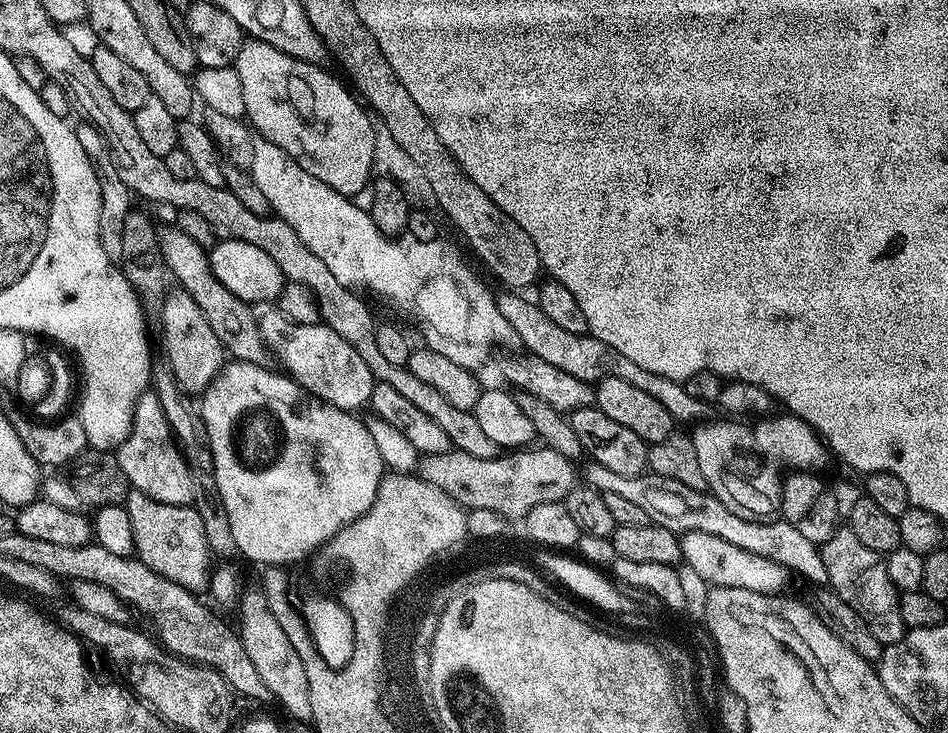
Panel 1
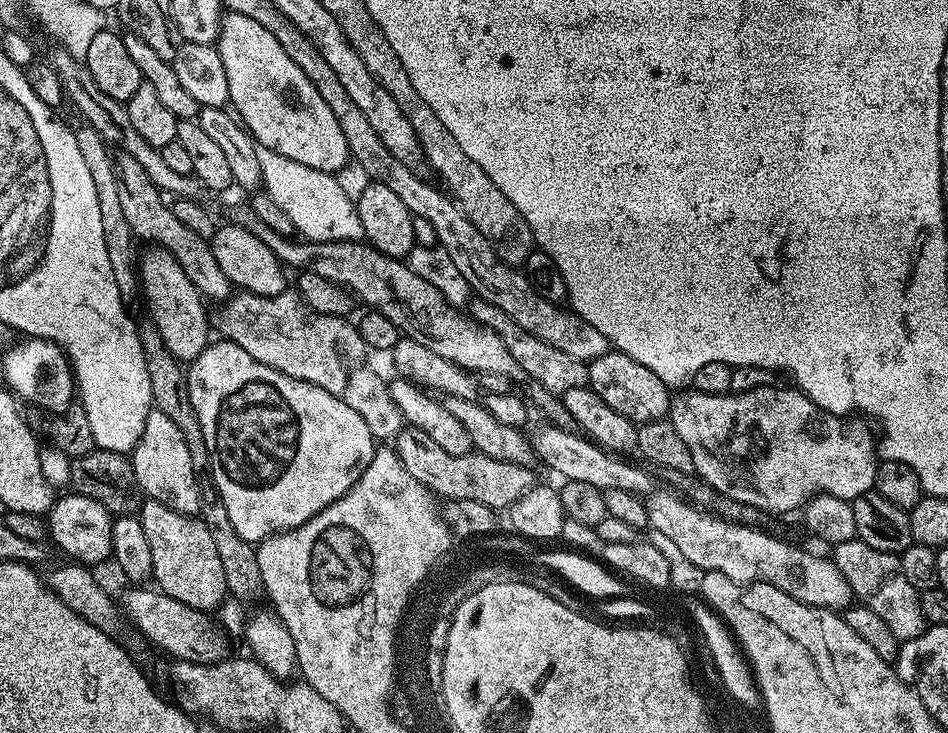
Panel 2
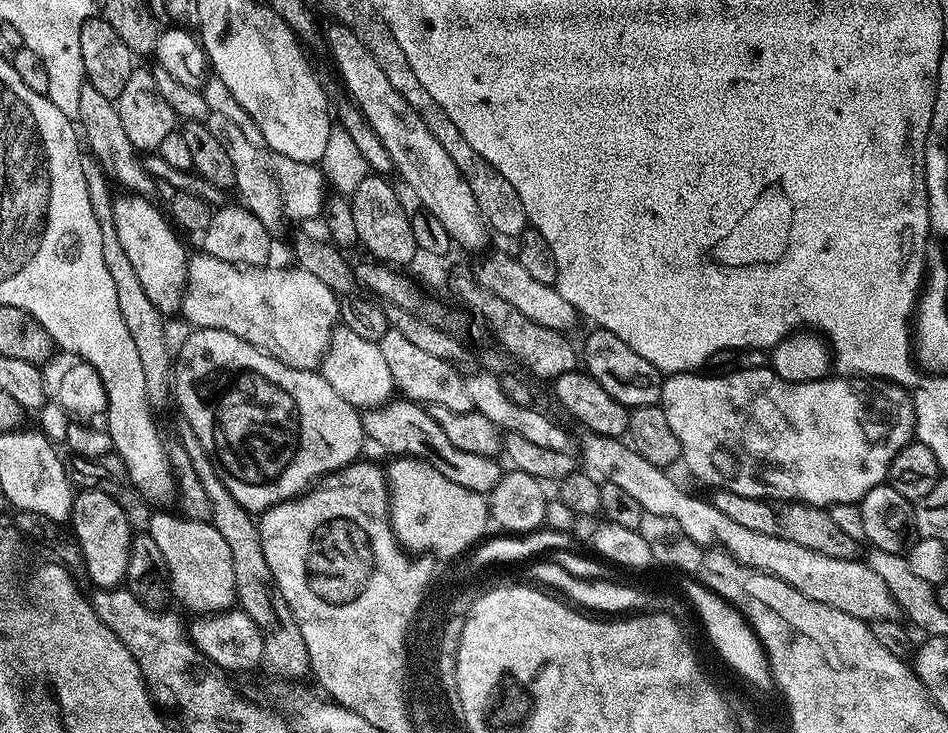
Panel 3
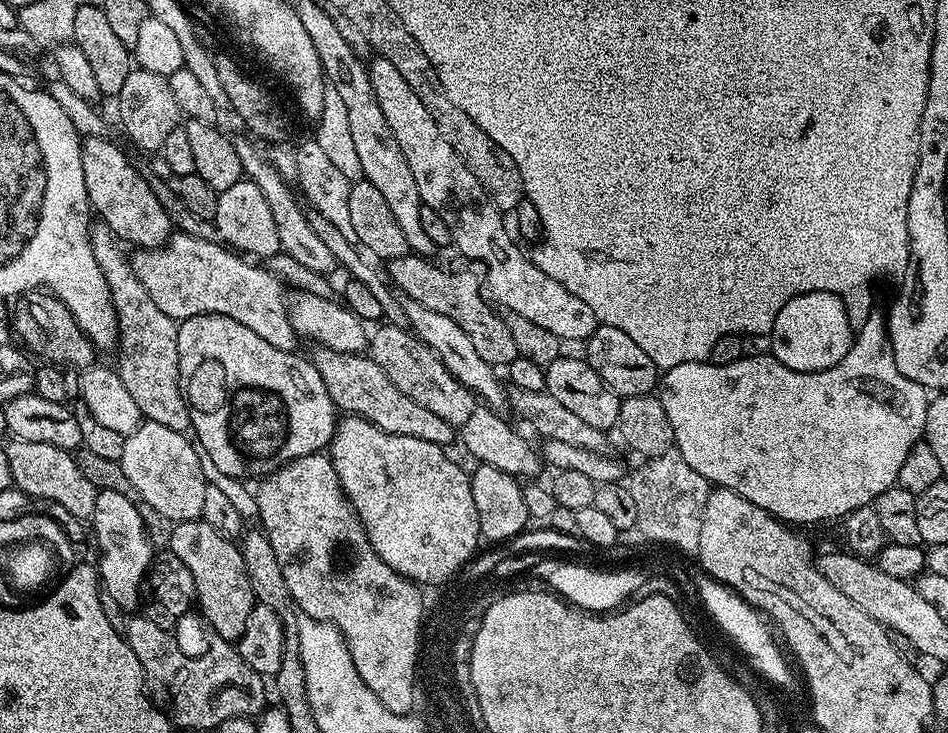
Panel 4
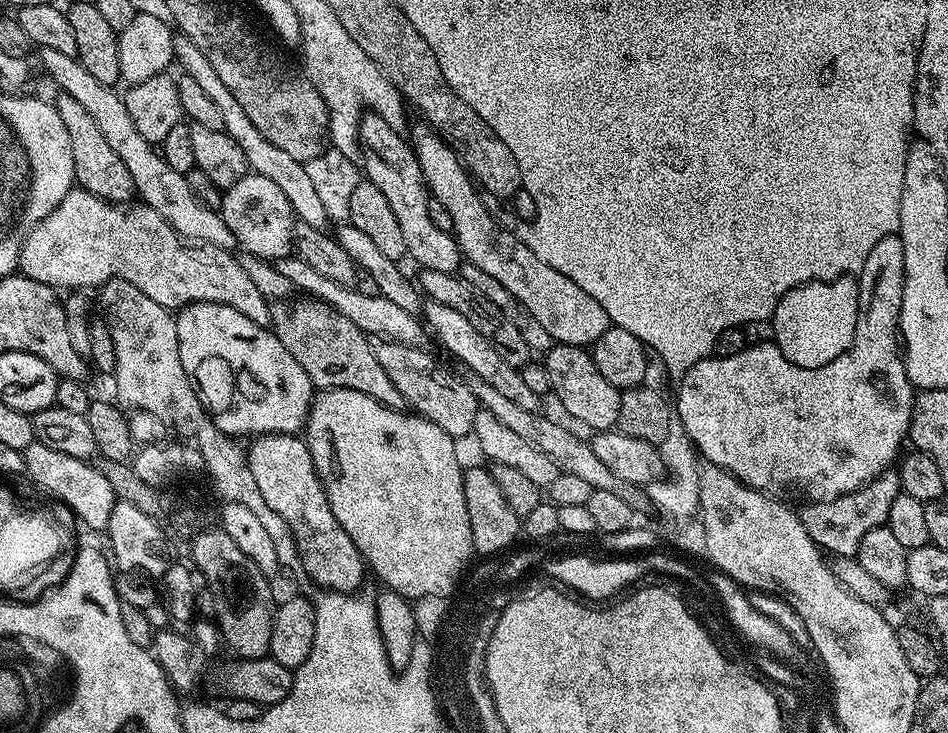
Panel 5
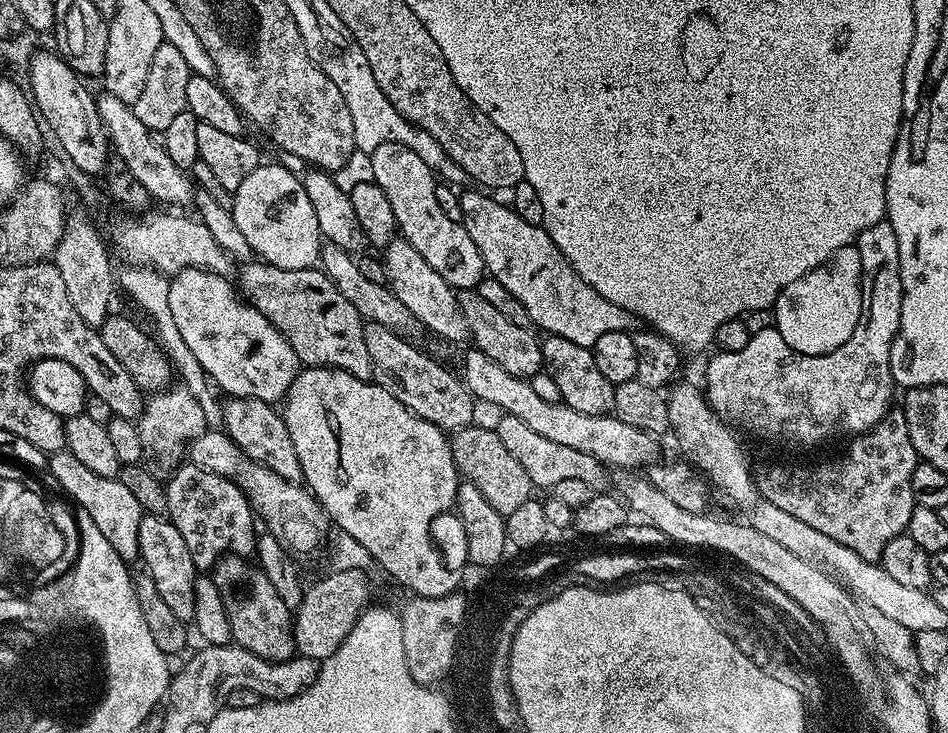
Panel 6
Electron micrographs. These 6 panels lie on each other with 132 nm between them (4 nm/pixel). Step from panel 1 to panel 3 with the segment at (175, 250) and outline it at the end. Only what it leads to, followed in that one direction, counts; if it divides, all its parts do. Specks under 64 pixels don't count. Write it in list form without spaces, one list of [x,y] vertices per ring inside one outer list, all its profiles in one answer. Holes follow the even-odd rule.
[[[87,82],[82,86],[82,94],[78,101],[78,128],[86,141],[87,151],[96,158],[106,177],[113,181],[116,179],[126,187],[123,189],[131,193],[147,196],[152,194],[151,191],[156,186],[155,181],[143,169],[141,153],[132,145],[130,138],[126,138],[126,130],[118,118],[115,103],[98,90],[94,90],[94,86],[90,86]]]

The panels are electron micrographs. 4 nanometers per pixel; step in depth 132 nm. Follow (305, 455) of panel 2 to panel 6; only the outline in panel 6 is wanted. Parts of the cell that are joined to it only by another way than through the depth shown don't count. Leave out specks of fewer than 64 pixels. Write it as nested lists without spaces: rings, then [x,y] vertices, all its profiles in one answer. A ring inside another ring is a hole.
[[[187,268],[169,279],[169,290],[170,309],[174,314],[175,325],[178,326],[183,341],[190,346],[191,353],[197,358],[208,380],[217,389],[220,387],[222,391],[228,392],[224,394],[229,397],[254,398],[271,405],[283,401],[285,394],[290,390],[290,382],[294,382],[297,372],[302,367],[300,359],[294,354],[284,335],[257,308],[242,298],[229,277],[219,276],[201,268]]]

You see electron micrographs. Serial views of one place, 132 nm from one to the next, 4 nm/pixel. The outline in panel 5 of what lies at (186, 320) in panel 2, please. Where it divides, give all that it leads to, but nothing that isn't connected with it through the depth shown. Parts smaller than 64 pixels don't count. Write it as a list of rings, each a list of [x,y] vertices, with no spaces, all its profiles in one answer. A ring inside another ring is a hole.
[[[65,94],[58,96],[55,97],[54,103],[62,118],[62,126],[66,126],[66,134],[70,134],[70,154],[74,154],[76,171],[75,183],[90,194],[109,200],[112,204],[131,201],[135,193],[135,184],[131,180],[130,173],[113,147],[106,142],[105,135],[98,130],[98,125],[91,118],[89,111],[74,97]]]

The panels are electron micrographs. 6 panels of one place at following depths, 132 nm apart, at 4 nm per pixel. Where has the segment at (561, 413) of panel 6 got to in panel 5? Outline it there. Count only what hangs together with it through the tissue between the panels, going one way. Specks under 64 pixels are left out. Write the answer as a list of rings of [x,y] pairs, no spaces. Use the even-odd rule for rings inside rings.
[[[294,254],[275,261],[274,267],[280,274],[289,278],[295,289],[299,291],[302,289],[305,291],[303,292],[305,295],[313,299],[320,299],[330,305],[336,312],[362,329],[365,335],[396,340],[400,344],[410,345],[413,348],[427,347],[428,340],[430,342],[429,333],[421,319],[415,313],[410,313],[402,306],[395,305],[385,296],[366,296],[349,285],[342,285],[331,281],[330,278],[323,278],[318,270],[314,270],[312,266]]]

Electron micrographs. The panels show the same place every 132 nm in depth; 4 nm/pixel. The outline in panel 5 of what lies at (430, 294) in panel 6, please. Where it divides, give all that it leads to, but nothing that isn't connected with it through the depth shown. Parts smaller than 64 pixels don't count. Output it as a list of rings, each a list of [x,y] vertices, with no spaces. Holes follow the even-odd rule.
[[[428,302],[423,305],[422,318],[435,342],[437,340],[454,359],[461,360],[469,368],[467,371],[471,375],[482,378],[482,382],[490,382],[494,390],[499,390],[506,398],[511,398],[517,406],[522,406],[522,410],[541,411],[541,396],[526,387],[520,369],[510,366],[510,362],[502,359],[502,354],[498,354],[498,350],[494,350],[494,346],[490,346],[490,342],[486,342],[482,334],[478,334],[477,328],[471,324],[470,318],[466,318],[466,314],[458,314],[458,310],[450,310],[450,306]]]

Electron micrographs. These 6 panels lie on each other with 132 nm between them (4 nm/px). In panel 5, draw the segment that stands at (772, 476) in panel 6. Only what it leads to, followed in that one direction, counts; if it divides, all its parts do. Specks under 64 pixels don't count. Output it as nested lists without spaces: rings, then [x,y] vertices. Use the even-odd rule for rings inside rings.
[[[895,471],[884,472],[878,479],[864,484],[857,492],[839,496],[833,500],[817,500],[805,503],[799,509],[802,526],[806,526],[806,534],[825,553],[833,552],[833,557],[855,557],[858,542],[870,534],[870,530],[885,527],[888,523],[890,506],[894,506],[894,498],[901,494],[900,477]]]

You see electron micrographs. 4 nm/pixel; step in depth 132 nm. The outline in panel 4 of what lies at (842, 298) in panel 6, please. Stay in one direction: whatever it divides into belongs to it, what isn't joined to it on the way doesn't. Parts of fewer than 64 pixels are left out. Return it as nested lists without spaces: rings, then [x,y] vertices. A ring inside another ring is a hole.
[[[810,291],[796,295],[782,306],[771,330],[771,355],[796,373],[814,373],[837,365],[849,353],[854,326],[849,322],[844,300],[833,292]]]

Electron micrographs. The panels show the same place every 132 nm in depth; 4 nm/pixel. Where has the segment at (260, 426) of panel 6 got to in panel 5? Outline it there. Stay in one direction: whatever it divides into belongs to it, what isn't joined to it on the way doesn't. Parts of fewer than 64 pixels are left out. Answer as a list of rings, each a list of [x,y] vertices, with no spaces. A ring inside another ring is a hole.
[[[270,434],[257,436],[249,444],[252,445],[247,446],[246,455],[259,493],[292,531],[303,574],[339,594],[355,593],[364,580],[364,572],[366,576],[364,556],[350,542],[350,534],[342,530],[338,518],[334,518],[307,443],[299,435]]]

